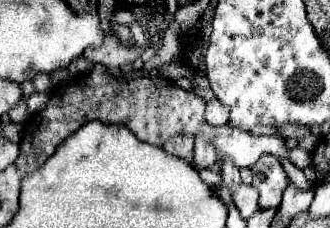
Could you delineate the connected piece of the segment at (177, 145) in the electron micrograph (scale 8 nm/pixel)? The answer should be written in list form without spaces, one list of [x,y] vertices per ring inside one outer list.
[[[178,135],[164,143],[164,151],[168,151],[170,155],[176,155],[188,163],[192,163],[192,147],[194,147],[194,139],[188,135]]]

